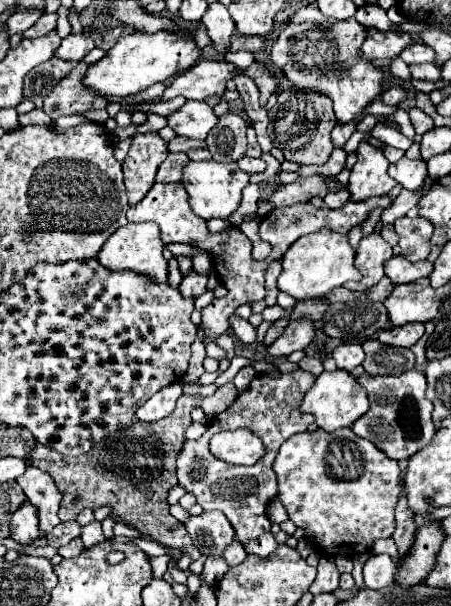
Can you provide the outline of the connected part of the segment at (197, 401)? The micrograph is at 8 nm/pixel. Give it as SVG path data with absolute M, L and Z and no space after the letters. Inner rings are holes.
M232 382L219 387L214 395L209 397L181 395L171 417L165 417L155 423L135 421L131 427L121 429L119 433L111 433L111 437L105 437L103 441L99 441L99 445L95 445L81 457L63 457L53 449L47 449L45 445L37 443L31 451L33 463L55 479L57 489L63 495L59 519L75 519L85 507L95 509L99 505L111 505L113 515L123 523L135 527L143 537L149 537L163 547L181 549L196 561L201 553L183 529L183 523L169 515L167 491L177 483L175 459L185 443L185 429L191 425L191 411L199 407L204 409L207 417L213 418L229 408L237 395Z

